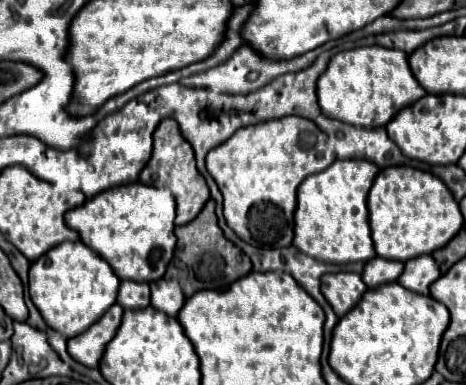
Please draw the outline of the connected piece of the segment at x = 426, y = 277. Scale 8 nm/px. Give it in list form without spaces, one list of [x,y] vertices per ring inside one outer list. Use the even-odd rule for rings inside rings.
[[[421,255],[417,259],[409,259],[401,277],[397,279],[409,291],[417,291],[419,295],[429,295],[429,287],[433,281],[439,279],[439,267],[435,265],[431,255]]]

